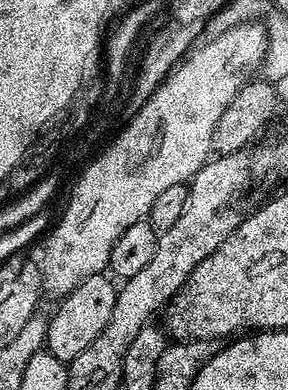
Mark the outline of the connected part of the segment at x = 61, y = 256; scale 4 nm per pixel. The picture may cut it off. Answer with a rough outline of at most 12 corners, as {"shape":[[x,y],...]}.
{"shape":[[268,30],[197,44],[43,238],[42,289],[108,269],[126,227],[191,182]]}

